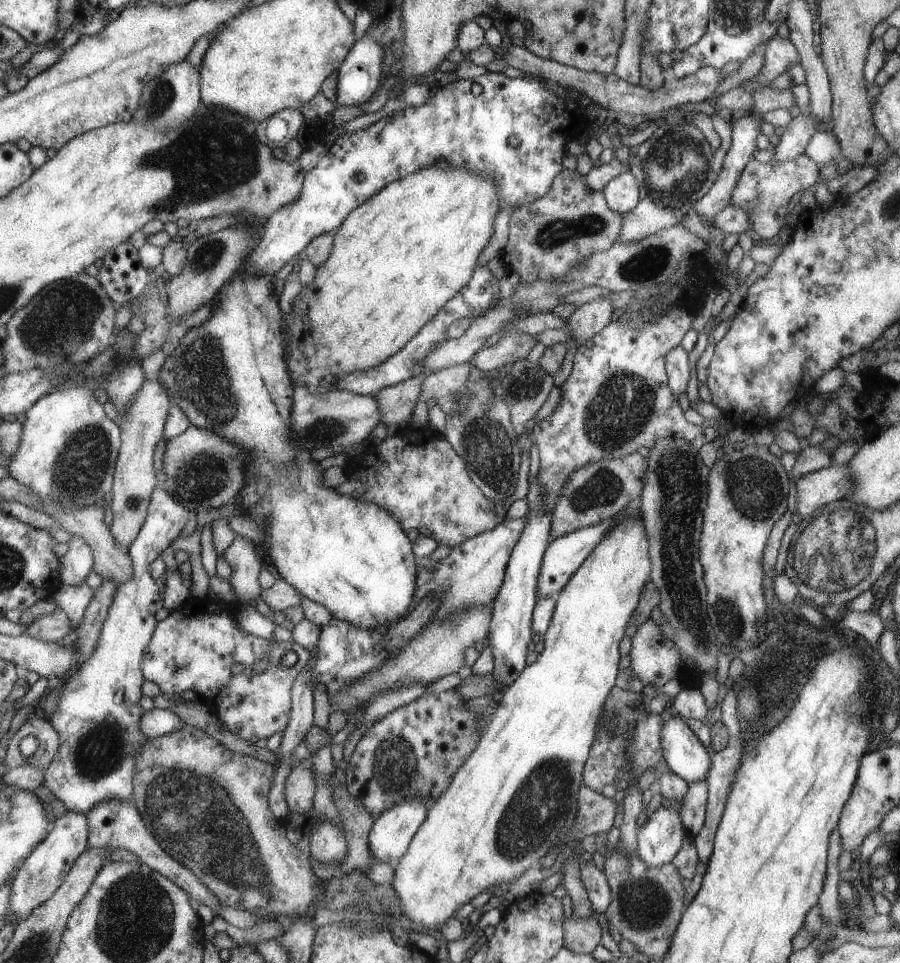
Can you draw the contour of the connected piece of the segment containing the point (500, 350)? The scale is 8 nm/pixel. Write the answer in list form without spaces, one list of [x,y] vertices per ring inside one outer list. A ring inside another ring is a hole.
[[[529,333],[502,334],[497,344],[489,348],[481,347],[468,360],[469,365],[479,372],[499,369],[503,364],[525,359],[530,348],[535,344],[534,336]]]

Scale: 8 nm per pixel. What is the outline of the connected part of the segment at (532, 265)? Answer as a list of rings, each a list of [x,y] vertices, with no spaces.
[[[563,169],[555,175],[545,195],[512,210],[503,264],[509,272],[518,274],[521,283],[560,279],[571,265],[582,263],[594,252],[607,250],[618,240],[621,228],[622,214],[609,207],[603,193],[589,190],[581,173]]]

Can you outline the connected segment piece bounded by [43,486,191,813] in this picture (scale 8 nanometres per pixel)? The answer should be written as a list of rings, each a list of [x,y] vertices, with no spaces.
[[[157,486],[151,493],[145,522],[128,550],[134,564],[134,577],[127,583],[119,584],[95,654],[83,664],[76,675],[66,683],[63,682],[64,691],[59,708],[51,718],[54,727],[59,731],[62,746],[59,747],[58,755],[49,768],[46,768],[43,786],[47,787],[50,794],[69,811],[88,813],[95,804],[112,798],[120,798],[122,801],[134,800],[135,755],[146,742],[146,737],[139,728],[139,720],[145,712],[137,704],[142,696],[141,686],[145,682],[142,675],[142,654],[154,632],[154,614],[162,607],[162,592],[158,591],[148,566],[177,538],[189,518],[191,512],[183,508],[181,503],[174,501],[164,489]]]

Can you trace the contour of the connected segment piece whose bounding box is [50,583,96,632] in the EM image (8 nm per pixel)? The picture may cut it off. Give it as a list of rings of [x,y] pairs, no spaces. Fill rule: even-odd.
[[[62,583],[59,590],[56,590],[50,599],[61,607],[67,613],[67,616],[70,616],[77,632],[78,626],[84,619],[87,607],[94,599],[95,591],[95,588],[91,588],[89,584],[85,583],[78,587]]]

